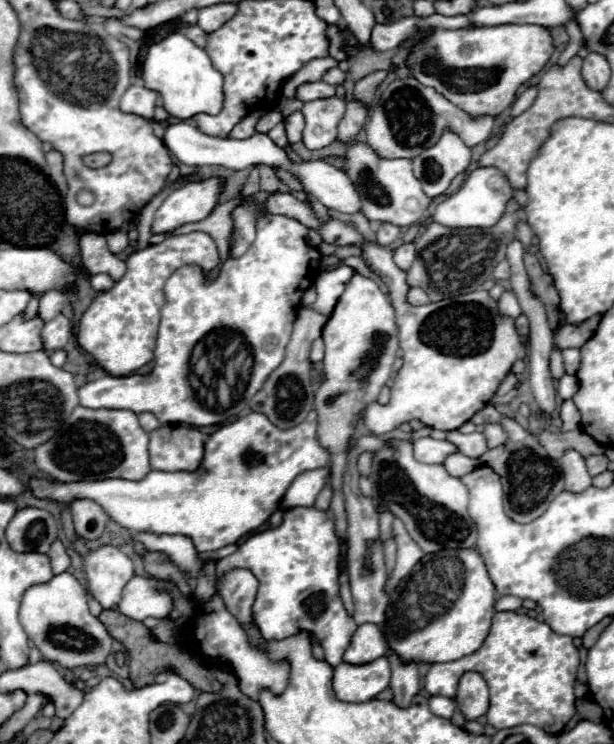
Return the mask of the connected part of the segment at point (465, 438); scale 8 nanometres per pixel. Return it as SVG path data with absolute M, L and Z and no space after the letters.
M451 430L451 432L447 432L447 440L453 442L455 446L459 446L461 454L471 456L471 458L479 458L483 452L487 452L487 442L481 432L461 434L459 430Z

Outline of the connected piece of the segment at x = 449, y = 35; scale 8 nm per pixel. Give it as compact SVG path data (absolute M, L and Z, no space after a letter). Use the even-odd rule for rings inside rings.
M535 24L433 30L413 46L409 68L411 76L415 76L421 84L433 86L467 114L497 116L511 106L519 86L533 78L547 64L553 50L555 46L551 30ZM495 68L499 70L497 80Z

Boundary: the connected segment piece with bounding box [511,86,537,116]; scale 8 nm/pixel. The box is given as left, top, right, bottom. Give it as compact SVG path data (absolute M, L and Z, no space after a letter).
M529 86L525 92L521 92L521 96L517 96L517 100L511 106L511 116L519 116L521 112L525 112L533 104L535 96L537 96L537 88L535 86Z

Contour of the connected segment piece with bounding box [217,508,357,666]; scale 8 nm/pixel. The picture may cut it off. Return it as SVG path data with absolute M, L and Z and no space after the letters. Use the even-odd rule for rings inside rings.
M289 508L285 510L279 528L253 534L235 554L221 558L217 562L217 574L233 568L249 568L259 580L253 618L263 638L281 640L299 630L307 630L323 644L323 648L329 648L333 666L337 666L351 642L351 634L357 630L355 620L347 614L339 596L337 556L339 538L333 518L317 508Z

